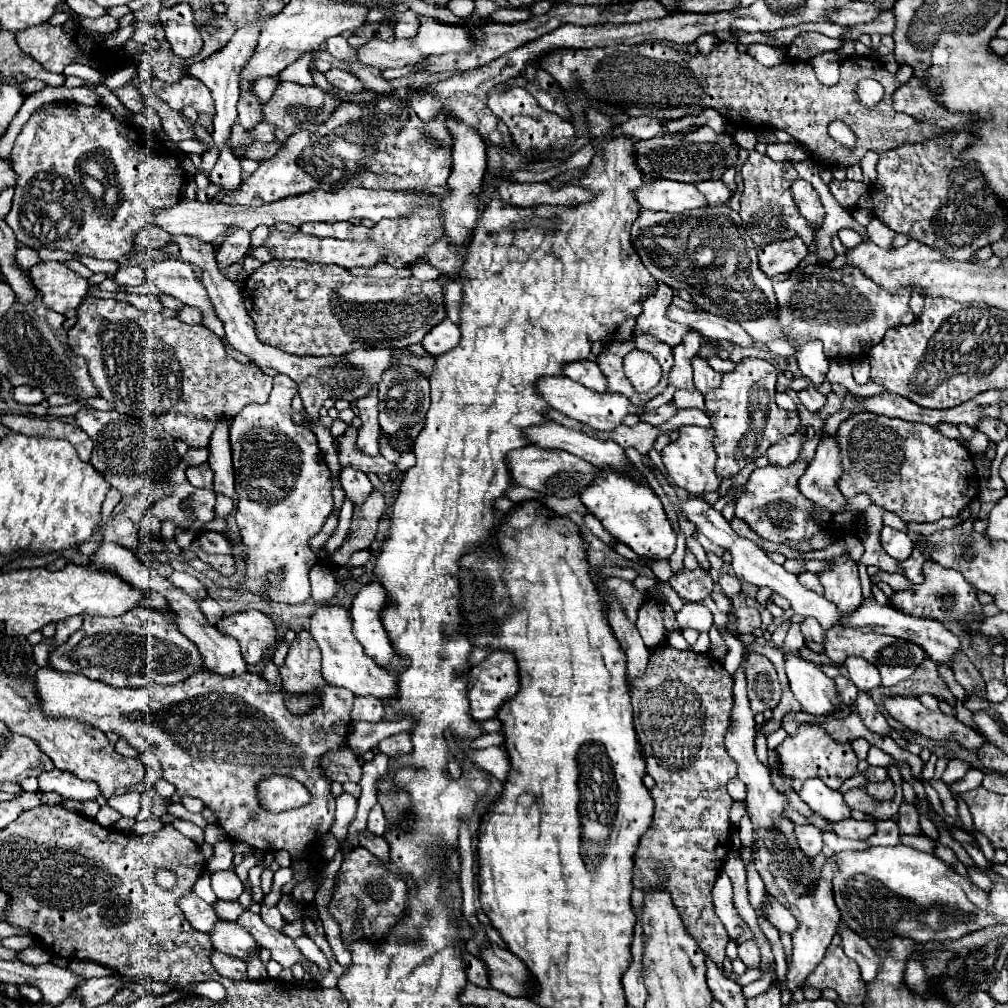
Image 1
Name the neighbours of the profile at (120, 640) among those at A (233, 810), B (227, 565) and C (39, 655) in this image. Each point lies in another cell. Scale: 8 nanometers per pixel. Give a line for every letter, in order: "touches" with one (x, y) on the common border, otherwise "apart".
A: touches (125, 687)
B: apart
C: touches (49, 660)

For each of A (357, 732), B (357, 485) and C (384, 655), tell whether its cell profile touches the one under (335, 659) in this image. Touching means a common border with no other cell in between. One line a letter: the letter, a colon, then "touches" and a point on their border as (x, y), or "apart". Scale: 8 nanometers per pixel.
A: apart
B: apart
C: touches (362, 643)

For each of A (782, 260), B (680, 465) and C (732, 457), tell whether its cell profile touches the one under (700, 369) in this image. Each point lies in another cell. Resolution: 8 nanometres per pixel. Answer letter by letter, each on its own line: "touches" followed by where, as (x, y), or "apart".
A: apart
B: apart
C: touches (717, 388)

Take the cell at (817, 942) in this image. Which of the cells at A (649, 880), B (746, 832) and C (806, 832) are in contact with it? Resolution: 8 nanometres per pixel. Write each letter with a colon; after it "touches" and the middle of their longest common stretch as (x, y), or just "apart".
A: touches (730, 728)
B: touches (753, 836)
C: touches (800, 844)

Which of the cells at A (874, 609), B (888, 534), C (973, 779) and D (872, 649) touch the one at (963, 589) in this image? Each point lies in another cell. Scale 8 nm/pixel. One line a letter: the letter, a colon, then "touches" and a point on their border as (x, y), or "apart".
A: touches (916, 615)
B: apart
C: apart
D: apart

